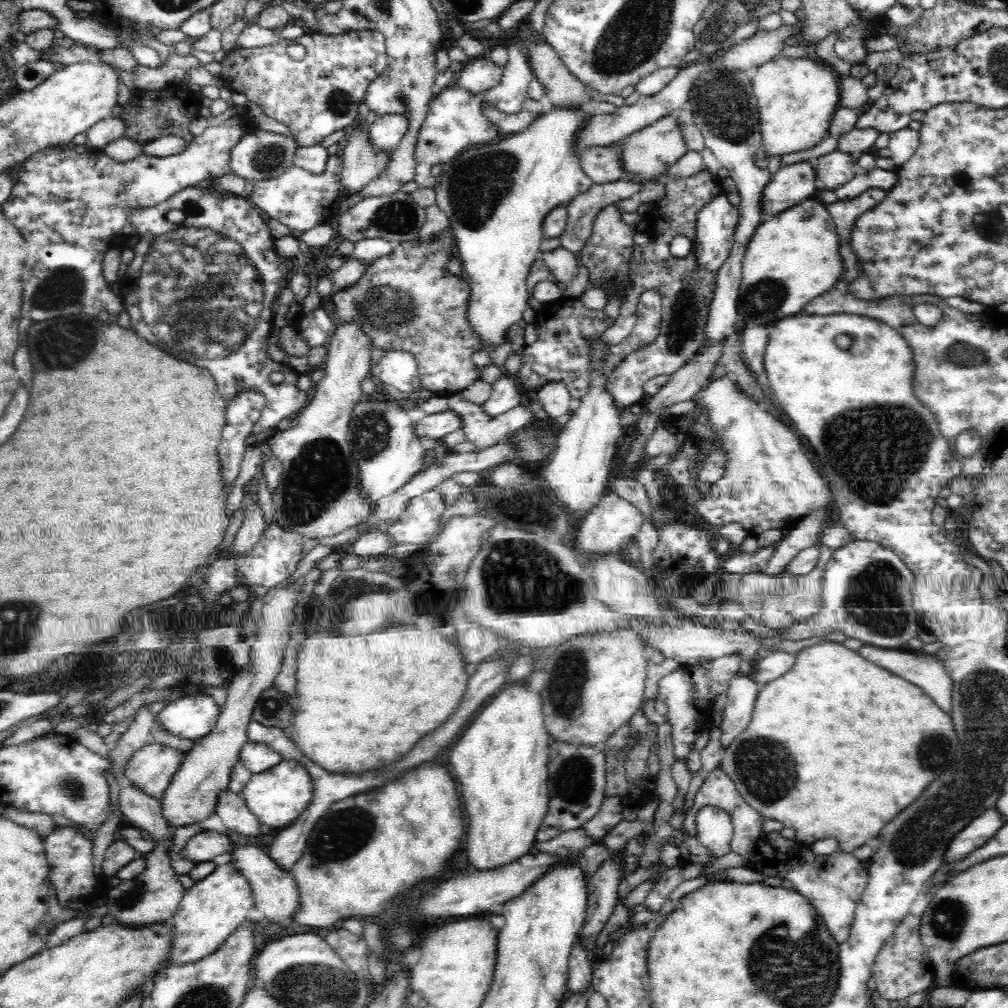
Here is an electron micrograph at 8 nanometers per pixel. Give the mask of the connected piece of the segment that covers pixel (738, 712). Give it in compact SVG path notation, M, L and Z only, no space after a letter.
M740 672L730 680L720 730L722 731L722 749L726 750L744 730L752 718L754 704L760 686L752 676L745 677Z

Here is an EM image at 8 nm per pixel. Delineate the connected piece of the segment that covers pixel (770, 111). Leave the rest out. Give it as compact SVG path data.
M783 54L758 66L752 81L752 90L759 102L759 123L762 148L767 155L778 156L808 150L828 137L831 120L839 107L840 78L825 64L814 58L790 58Z

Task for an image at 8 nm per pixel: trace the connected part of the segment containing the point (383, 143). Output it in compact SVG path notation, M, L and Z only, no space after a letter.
M403 114L378 116L370 125L370 145L374 151L392 152L398 148L408 132L408 121Z

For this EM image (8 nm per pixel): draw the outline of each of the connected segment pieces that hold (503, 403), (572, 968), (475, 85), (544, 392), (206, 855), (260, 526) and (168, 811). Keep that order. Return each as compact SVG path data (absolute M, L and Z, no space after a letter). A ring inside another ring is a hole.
M503 373L492 385L491 396L483 404L484 413L490 417L496 417L509 412L515 408L514 406L521 404L521 391L516 377Z
M580 938L574 942L569 958L569 969L567 978L568 992L588 992L592 989L593 968L588 963L586 951L582 946Z
M487 55L462 67L456 85L472 94L485 93L502 80L503 67L496 65Z
M550 382L536 394L541 408L548 414L548 422L563 420L570 414L572 398L563 382Z
M203 830L195 834L186 846L182 848L182 852L178 855L180 858L186 858L193 863L210 862L220 854L228 854L232 850L232 843L228 839L228 830L220 833L214 830Z
M257 502L243 512L243 524L236 532L230 547L230 553L237 554L237 556L242 556L248 550L252 550L252 546L256 546L256 542L262 538L265 528L263 512Z
M301 581L287 587L276 587L268 594L266 605L261 611L256 642L251 646L250 661L239 668L232 678L224 708L219 712L214 728L205 734L180 763L180 768L172 775L169 785L161 798L164 820L173 829L188 824L200 824L216 814L218 794L227 790L230 772L239 762L239 755L248 742L248 725L252 721L252 710L261 692L273 687L275 677L281 672L284 652L290 640L290 626L295 618L294 607L301 591Z

